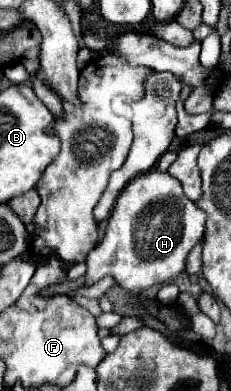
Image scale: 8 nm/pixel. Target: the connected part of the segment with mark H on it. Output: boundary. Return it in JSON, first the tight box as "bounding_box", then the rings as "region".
{"bounding_box":[85,171,205,295],"region":[[[149,171],[133,179],[119,195],[103,241],[85,259],[87,283],[111,275],[129,295],[143,295],[165,281],[173,283],[187,263],[189,251],[205,233],[205,213],[185,197],[181,183],[167,173]]]}

